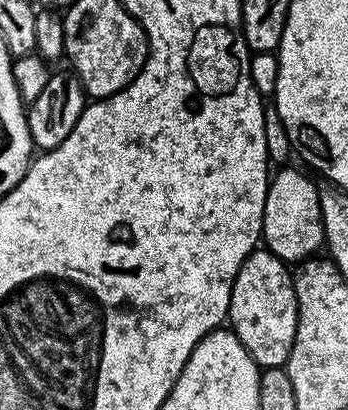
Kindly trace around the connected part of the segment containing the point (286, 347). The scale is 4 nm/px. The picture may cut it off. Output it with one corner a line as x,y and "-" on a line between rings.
258,249
245,258
231,289
228,326
239,337
258,368
284,367
297,328
297,302
290,268
279,257

